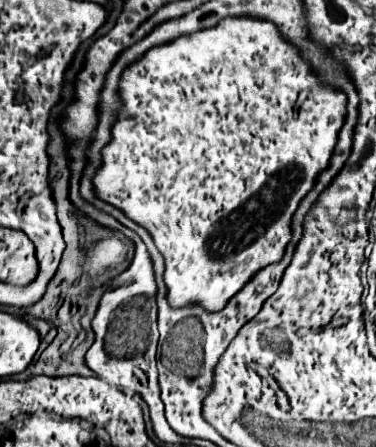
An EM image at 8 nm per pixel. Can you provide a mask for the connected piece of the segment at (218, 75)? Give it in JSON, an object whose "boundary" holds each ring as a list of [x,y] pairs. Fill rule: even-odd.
{"boundary":[[[226,18],[210,30],[194,32],[192,36],[180,36],[170,44],[152,48],[150,54],[144,54],[142,60],[138,58],[132,62],[132,66],[128,66],[128,70],[124,70],[120,92],[124,108],[120,110],[118,122],[112,128],[112,142],[102,150],[104,162],[94,176],[94,190],[98,198],[118,206],[126,212],[126,216],[134,218],[150,230],[154,244],[166,258],[164,280],[172,306],[186,306],[196,302],[209,312],[218,312],[228,302],[228,298],[232,298],[256,274],[256,270],[282,258],[284,248],[290,242],[290,218],[302,196],[306,196],[306,192],[312,188],[314,178],[318,178],[318,174],[328,166],[336,146],[338,130],[342,128],[346,116],[346,96],[342,92],[320,86],[320,82],[312,76],[310,66],[300,58],[294,46],[282,40],[274,24],[252,18]]]}

